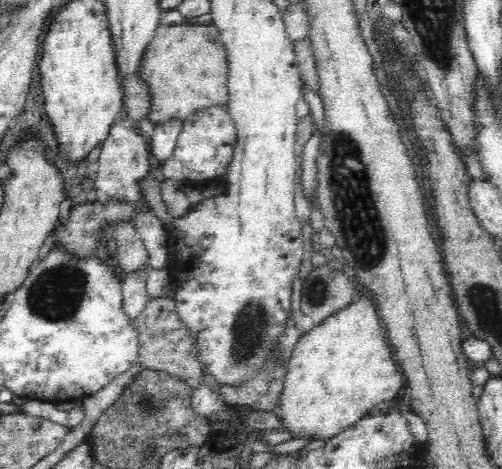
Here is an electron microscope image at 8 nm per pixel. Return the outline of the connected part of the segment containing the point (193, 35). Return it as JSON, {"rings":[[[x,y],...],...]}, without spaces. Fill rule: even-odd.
{"rings":[[[160,24],[144,56],[144,79],[152,89],[150,121],[157,124],[171,118],[184,121],[197,110],[228,104],[228,60],[217,27],[207,25]]]}

